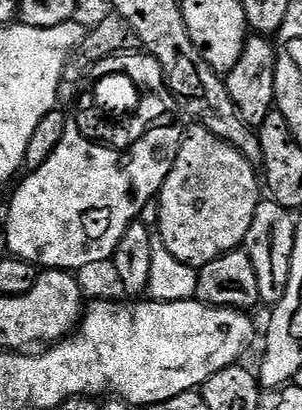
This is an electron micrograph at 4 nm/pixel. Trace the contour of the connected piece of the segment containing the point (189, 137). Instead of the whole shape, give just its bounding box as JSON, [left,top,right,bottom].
[159,126,259,270]

